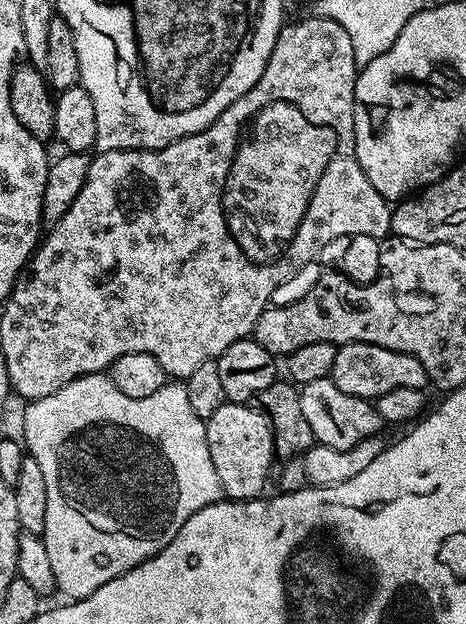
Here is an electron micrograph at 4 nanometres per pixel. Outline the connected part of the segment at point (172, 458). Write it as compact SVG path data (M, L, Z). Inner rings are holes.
M103 373L83 374L78 380L66 384L66 388L58 388L58 392L29 401L25 405L25 436L22 442L31 458L38 460L42 476L46 479L46 528L42 537L46 553L50 555L50 568L54 572L57 591L61 595L64 593L65 599L79 600L90 596L98 592L102 584L125 574L147 558L153 558L158 552L162 552L162 548L166 548L166 544L170 544L170 540L174 540L174 536L178 536L182 524L186 524L186 520L190 520L194 512L221 501L218 472L214 472L214 460L210 460L210 444L206 444L204 424L205 419L199 418L194 413L194 408L190 408L184 382L180 380L169 381L162 388L158 388L154 396L135 398L118 392L111 377Z

